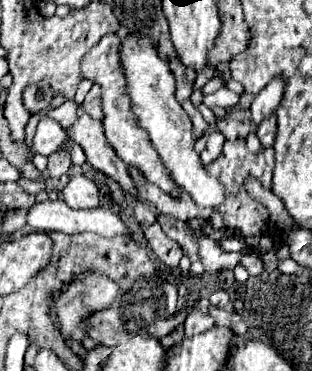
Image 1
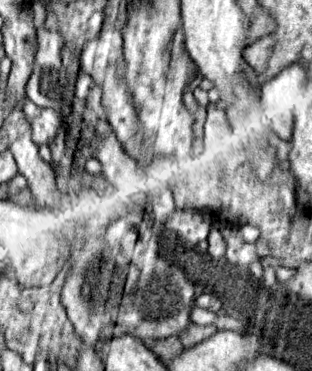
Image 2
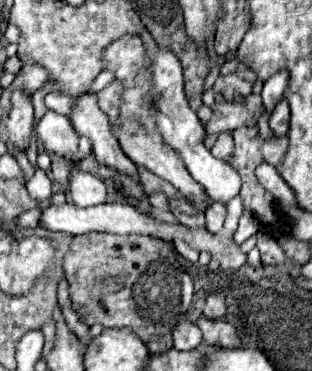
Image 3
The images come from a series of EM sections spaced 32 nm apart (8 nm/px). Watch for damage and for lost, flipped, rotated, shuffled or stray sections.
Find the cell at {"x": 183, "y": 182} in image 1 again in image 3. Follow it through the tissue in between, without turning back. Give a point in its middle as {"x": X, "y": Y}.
{"x": 222, "y": 182}

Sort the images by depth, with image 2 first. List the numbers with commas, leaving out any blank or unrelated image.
2, 1, 3

